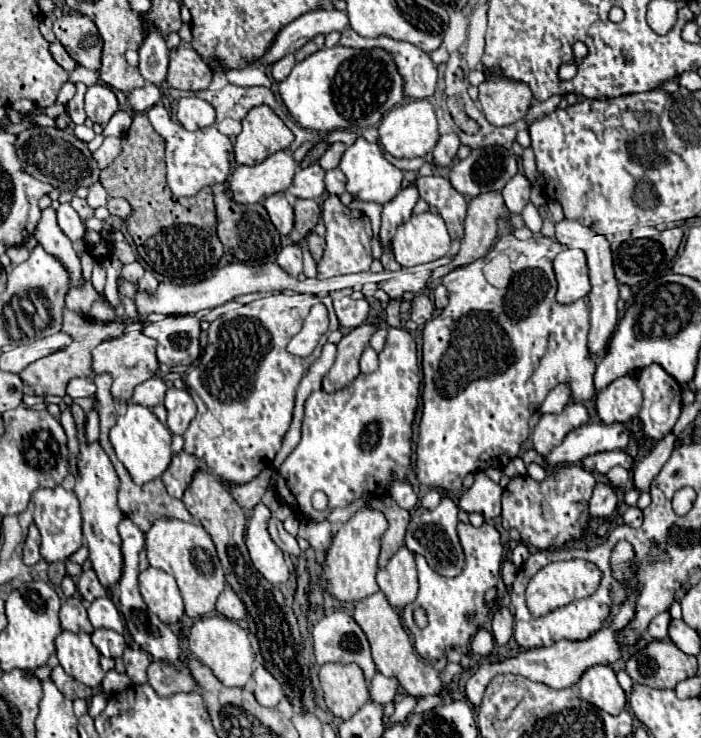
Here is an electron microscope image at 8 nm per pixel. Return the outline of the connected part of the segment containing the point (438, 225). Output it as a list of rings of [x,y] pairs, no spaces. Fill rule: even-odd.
[[[424,212],[398,226],[392,250],[400,266],[416,266],[438,260],[450,252],[450,236],[442,216]]]

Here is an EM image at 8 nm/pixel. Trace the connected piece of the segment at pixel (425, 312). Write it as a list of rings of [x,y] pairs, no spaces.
[[[416,294],[414,300],[412,300],[410,318],[412,318],[418,326],[424,326],[424,324],[432,318],[432,312],[434,312],[434,306],[432,306],[430,298],[428,298],[426,294]]]

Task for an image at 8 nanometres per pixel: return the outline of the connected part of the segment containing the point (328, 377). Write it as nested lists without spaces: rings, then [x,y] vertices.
[[[362,324],[338,342],[336,362],[322,380],[322,389],[325,392],[333,393],[346,388],[360,374],[358,368],[360,352],[368,344],[374,330],[376,330],[374,324]]]

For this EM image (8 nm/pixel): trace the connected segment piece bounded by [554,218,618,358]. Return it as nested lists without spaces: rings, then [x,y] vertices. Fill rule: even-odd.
[[[560,220],[554,224],[556,226],[556,240],[564,244],[566,248],[580,248],[586,252],[588,258],[588,268],[590,268],[590,282],[592,290],[588,294],[588,304],[590,304],[590,332],[588,332],[588,352],[592,358],[598,358],[604,354],[608,348],[608,342],[618,326],[618,284],[616,278],[612,276],[612,250],[610,243],[604,236],[592,232],[590,228],[584,228],[576,220]]]

